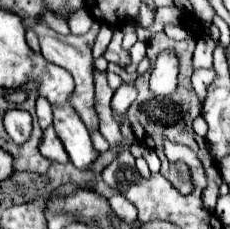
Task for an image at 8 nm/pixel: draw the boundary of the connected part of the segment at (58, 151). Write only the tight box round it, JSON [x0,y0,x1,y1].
[40,125,68,163]

